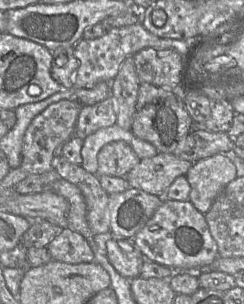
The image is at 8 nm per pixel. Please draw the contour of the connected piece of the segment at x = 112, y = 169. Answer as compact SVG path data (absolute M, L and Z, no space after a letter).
M124 141L105 144L98 152L98 172L96 175L126 177L140 162L132 147Z

